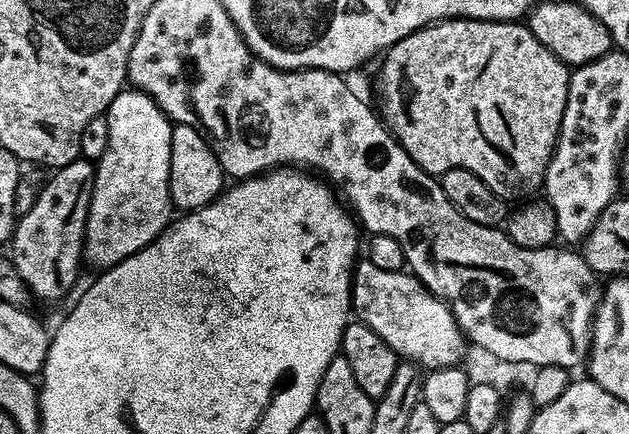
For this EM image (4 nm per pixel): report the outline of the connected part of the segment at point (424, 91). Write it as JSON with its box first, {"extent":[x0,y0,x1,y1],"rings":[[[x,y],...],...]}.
{"extent":[377,17,570,203],"rings":[[[459,17],[456,21],[439,21],[436,25],[428,25],[419,31],[415,31],[411,35],[407,35],[407,39],[399,39],[399,43],[395,43],[383,54],[385,62],[381,65],[381,70],[377,73],[377,93],[381,96],[381,109],[379,105],[379,113],[385,122],[386,129],[393,134],[399,144],[407,151],[407,155],[411,155],[411,159],[416,163],[424,173],[430,175],[440,175],[446,173],[448,169],[466,169],[471,171],[479,179],[483,179],[483,183],[487,183],[487,187],[491,187],[491,191],[495,191],[495,195],[505,198],[506,202],[517,203],[522,199],[529,199],[534,196],[533,193],[542,188],[545,184],[545,172],[549,166],[549,160],[553,154],[553,148],[557,145],[557,136],[559,135],[559,127],[563,123],[563,111],[567,107],[567,91],[569,90],[570,66],[564,65],[551,51],[547,51],[547,47],[543,47],[543,43],[539,43],[539,39],[535,39],[535,35],[529,30],[528,24],[518,23],[516,21],[468,21],[466,17]]]}

